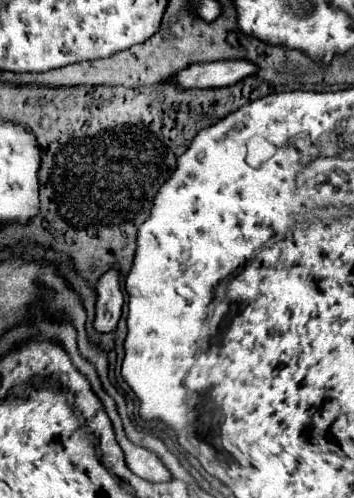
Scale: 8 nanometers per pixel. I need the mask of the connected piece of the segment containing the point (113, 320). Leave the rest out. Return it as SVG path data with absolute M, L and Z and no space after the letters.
M109 268L97 282L97 316L95 316L95 328L99 332L111 332L115 330L121 308L123 308L123 292L119 286L119 268Z

